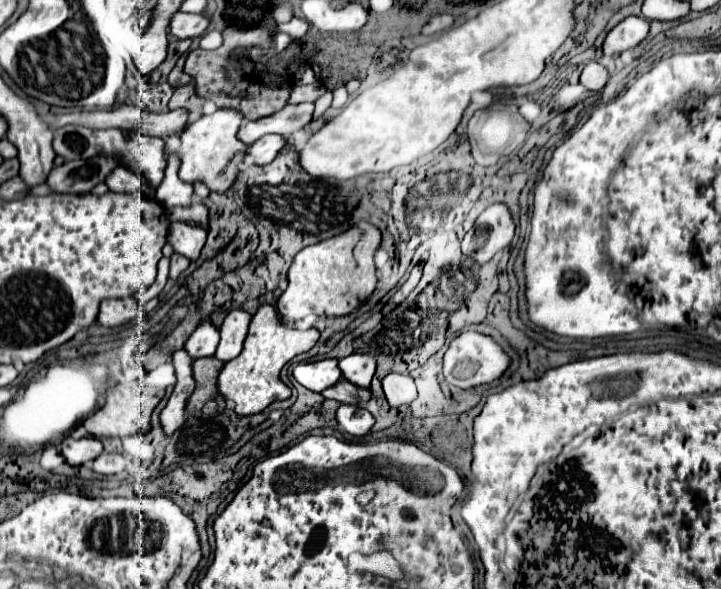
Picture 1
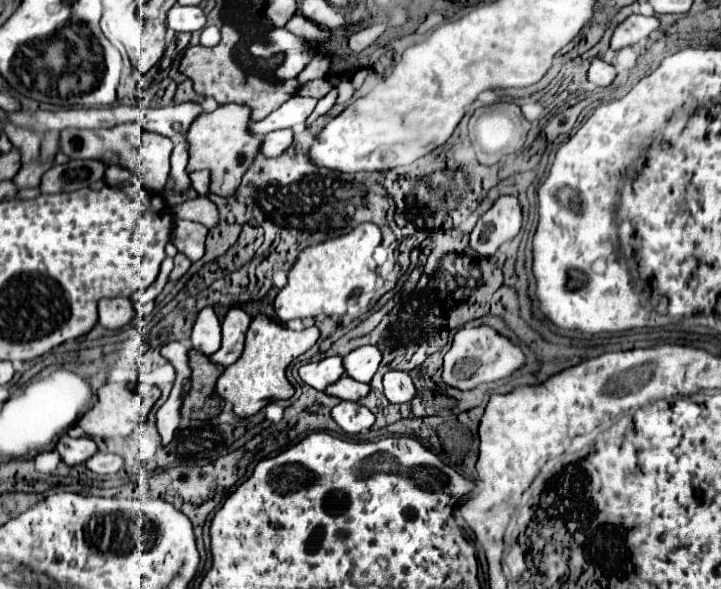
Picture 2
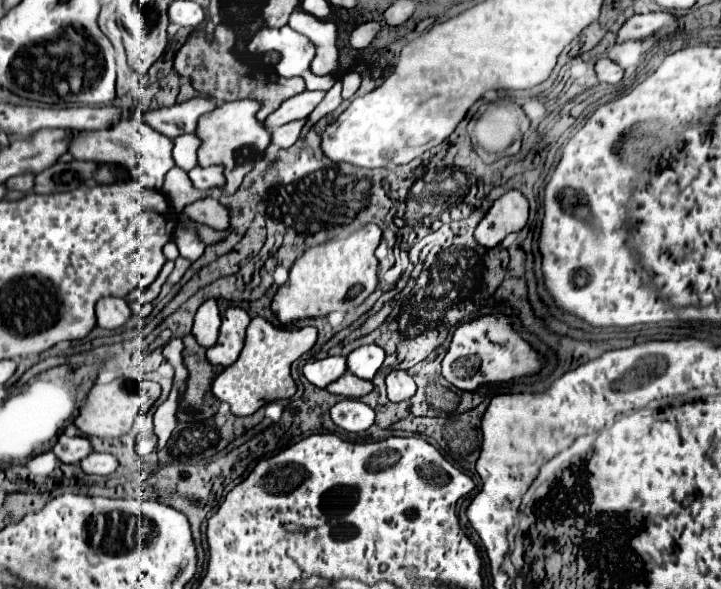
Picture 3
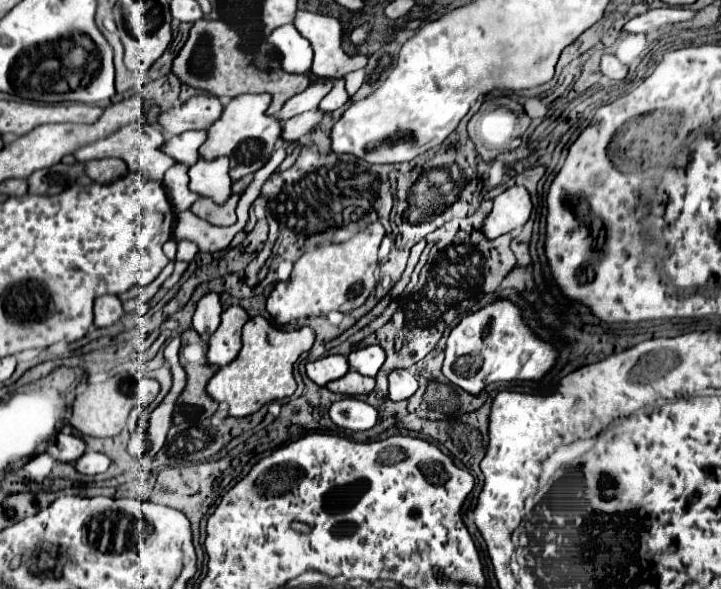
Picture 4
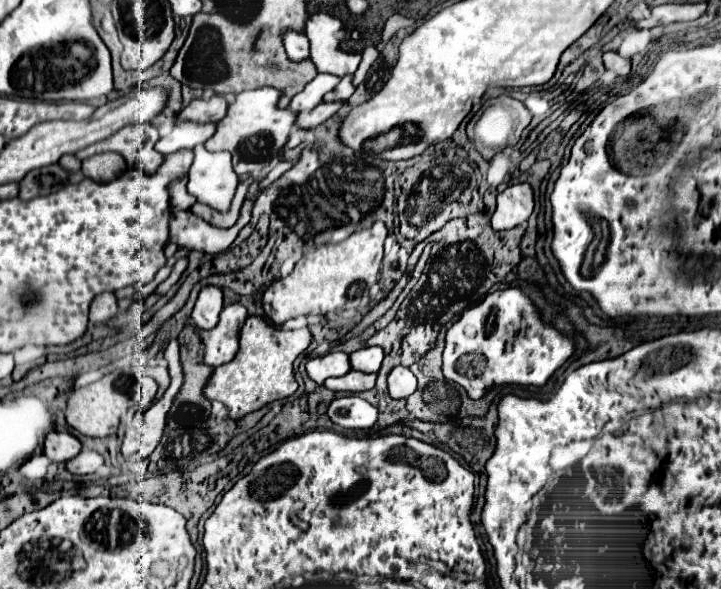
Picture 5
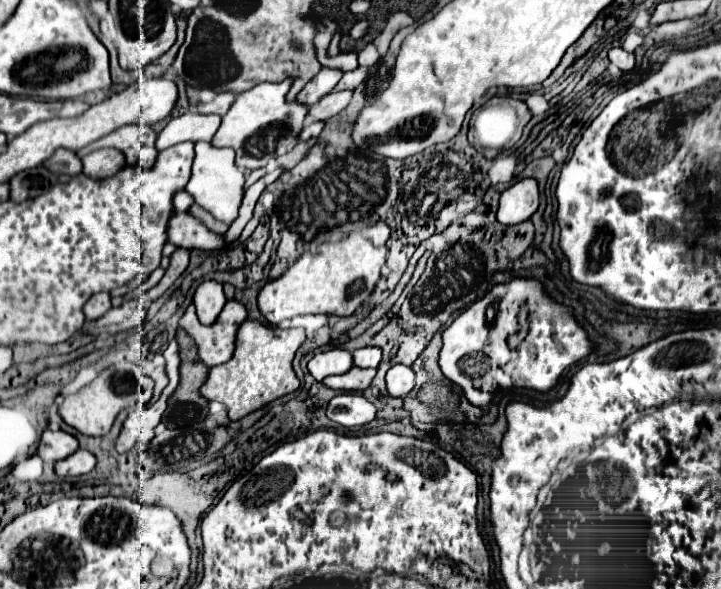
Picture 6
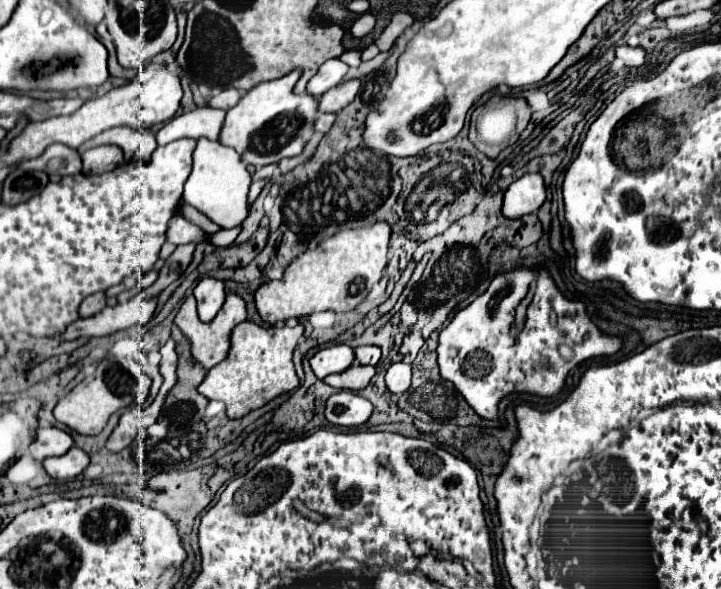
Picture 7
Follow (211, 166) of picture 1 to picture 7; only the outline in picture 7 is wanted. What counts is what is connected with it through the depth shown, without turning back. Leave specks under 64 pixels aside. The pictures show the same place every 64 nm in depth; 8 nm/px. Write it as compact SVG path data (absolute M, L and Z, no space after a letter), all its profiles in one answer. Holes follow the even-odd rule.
M292 70L282 78L262 82L256 88L248 90L244 98L228 110L220 132L220 142L236 148L242 160L254 166L272 164L280 162L282 158L298 156L308 144L308 136L314 132L314 122L318 118L320 104L320 98L308 92L294 94L294 86L300 74L300 70Z

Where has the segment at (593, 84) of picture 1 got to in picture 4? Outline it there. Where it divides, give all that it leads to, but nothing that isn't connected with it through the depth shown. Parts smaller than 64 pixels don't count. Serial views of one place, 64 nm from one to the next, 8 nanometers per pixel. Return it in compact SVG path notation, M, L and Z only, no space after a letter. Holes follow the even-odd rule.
M604 54L604 56L602 56L600 68L602 68L602 74L606 74L606 76L612 78L612 80L626 78L626 74L628 74L628 66L622 64L622 62L620 62L616 56L612 56L612 54Z

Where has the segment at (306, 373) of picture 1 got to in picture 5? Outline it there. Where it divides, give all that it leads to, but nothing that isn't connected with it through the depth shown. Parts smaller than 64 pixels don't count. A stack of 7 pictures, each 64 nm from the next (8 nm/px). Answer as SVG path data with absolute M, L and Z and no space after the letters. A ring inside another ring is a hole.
M330 352L326 356L308 360L306 370L308 370L308 376L316 384L324 384L326 378L348 374L348 370L352 370L352 366L350 366L350 356L346 352Z

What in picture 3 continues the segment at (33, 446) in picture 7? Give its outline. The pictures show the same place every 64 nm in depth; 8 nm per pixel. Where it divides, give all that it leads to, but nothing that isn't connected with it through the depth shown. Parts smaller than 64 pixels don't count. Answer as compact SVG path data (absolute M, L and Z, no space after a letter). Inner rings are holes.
M60 434L56 446L52 448L52 452L56 454L56 458L60 462L78 464L84 456L88 456L88 452L92 452L92 446L90 446L88 438L84 438L84 436L68 438L66 434Z

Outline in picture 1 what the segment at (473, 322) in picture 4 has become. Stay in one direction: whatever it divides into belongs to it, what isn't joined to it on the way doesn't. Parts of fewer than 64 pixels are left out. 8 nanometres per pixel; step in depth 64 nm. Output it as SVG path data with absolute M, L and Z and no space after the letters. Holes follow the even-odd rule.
M466 330L450 342L448 352L444 354L444 378L446 382L458 388L474 388L478 384L488 384L498 380L508 370L510 362L512 358L504 352L504 348L498 342L494 342L492 336Z

